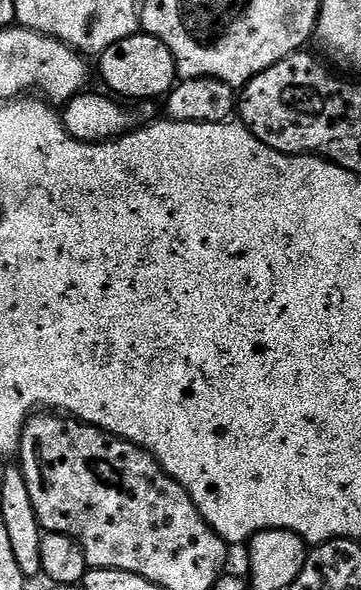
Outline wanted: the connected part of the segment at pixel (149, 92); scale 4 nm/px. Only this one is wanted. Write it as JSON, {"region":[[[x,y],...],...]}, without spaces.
{"region":[[[136,32],[125,40],[117,40],[117,44],[109,44],[109,48],[105,48],[103,53],[98,55],[97,62],[99,74],[108,86],[106,89],[123,100],[159,97],[162,99],[177,85],[173,52],[169,52],[169,48],[165,48],[165,44],[161,44],[161,40],[151,34]]]}

